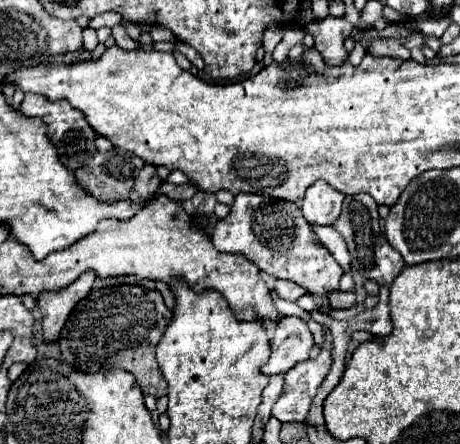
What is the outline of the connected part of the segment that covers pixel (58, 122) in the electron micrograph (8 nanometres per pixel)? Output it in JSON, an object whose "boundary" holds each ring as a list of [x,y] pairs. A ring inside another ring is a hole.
{"boundary":[[[28,92],[20,104],[20,112],[28,118],[40,118],[46,124],[46,136],[50,138],[50,142],[56,146],[60,162],[68,168],[68,170],[76,170],[88,164],[88,160],[92,158],[92,154],[96,152],[94,146],[94,138],[96,132],[90,128],[90,124],[86,122],[86,118],[82,116],[82,112],[78,112],[76,108],[72,108],[66,100],[62,102],[50,102],[46,100],[46,96],[42,94],[32,94]]]}

